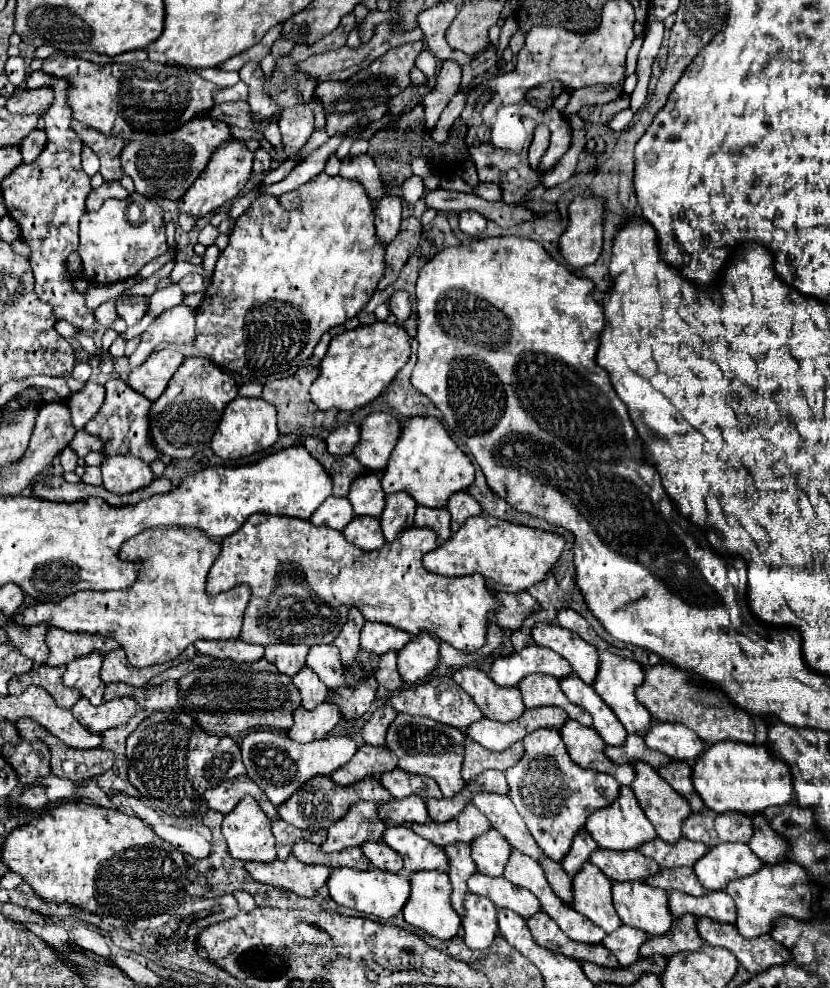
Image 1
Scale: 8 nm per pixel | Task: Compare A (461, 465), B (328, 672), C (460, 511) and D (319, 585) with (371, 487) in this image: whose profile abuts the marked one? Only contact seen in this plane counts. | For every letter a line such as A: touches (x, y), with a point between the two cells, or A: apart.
A: touches (380, 484)
B: apart
C: apart
D: apart

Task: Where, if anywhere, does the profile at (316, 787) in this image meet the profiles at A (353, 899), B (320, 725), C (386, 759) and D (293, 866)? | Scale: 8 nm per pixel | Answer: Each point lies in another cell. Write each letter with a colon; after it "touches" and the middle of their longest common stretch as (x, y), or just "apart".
A: apart
B: apart
C: touches (354, 782)
D: apart

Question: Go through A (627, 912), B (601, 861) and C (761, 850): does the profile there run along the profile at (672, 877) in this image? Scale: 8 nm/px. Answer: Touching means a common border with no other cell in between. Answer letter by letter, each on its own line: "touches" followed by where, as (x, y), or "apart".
A: touches (655, 887)
B: touches (652, 874)
C: apart

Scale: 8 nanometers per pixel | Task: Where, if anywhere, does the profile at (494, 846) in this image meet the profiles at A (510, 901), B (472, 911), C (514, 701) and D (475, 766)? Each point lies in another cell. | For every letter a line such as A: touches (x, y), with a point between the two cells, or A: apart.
A: touches (487, 875)
B: apart
C: apart
D: apart

